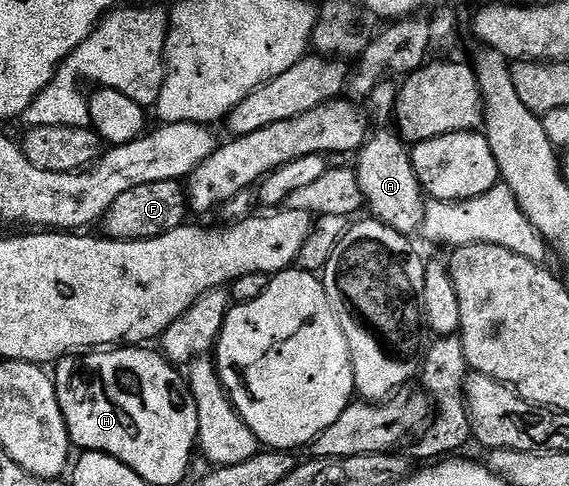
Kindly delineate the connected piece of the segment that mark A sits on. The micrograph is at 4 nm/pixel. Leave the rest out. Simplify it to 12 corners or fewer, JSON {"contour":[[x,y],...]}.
{"contour":[[374,131],[354,172],[370,217],[423,229],[425,195],[408,143]]}

